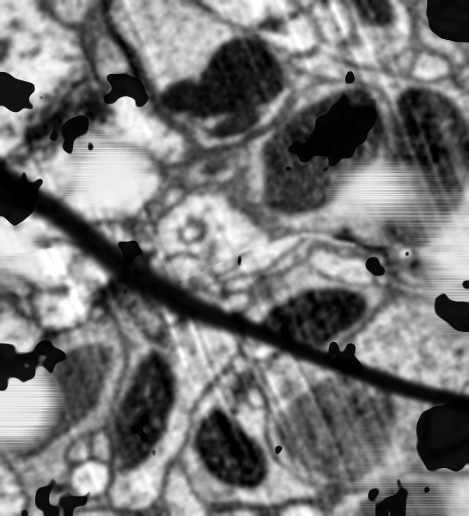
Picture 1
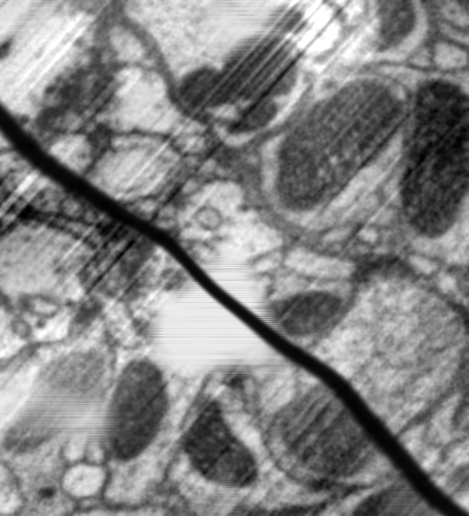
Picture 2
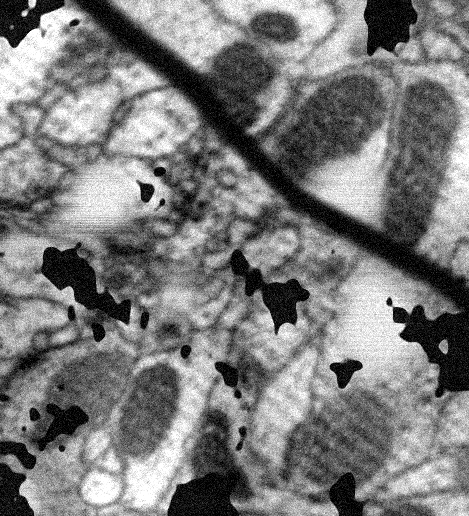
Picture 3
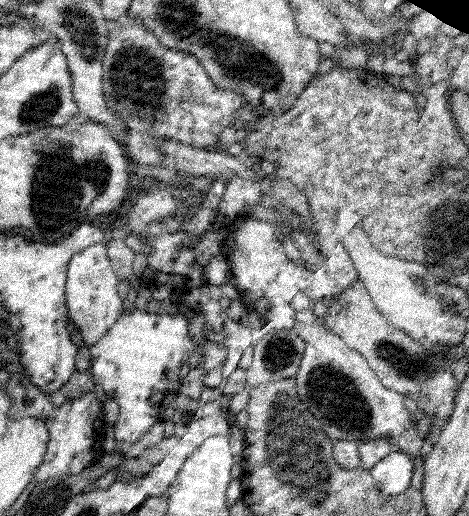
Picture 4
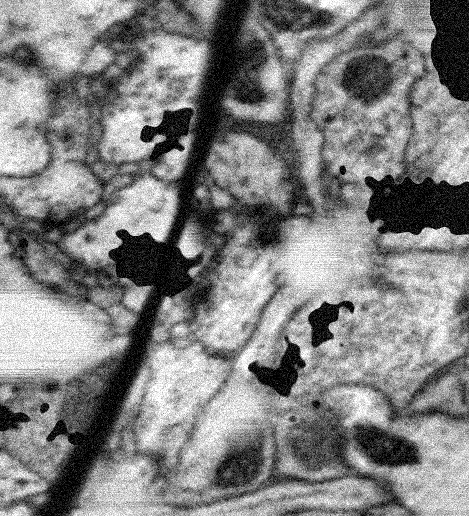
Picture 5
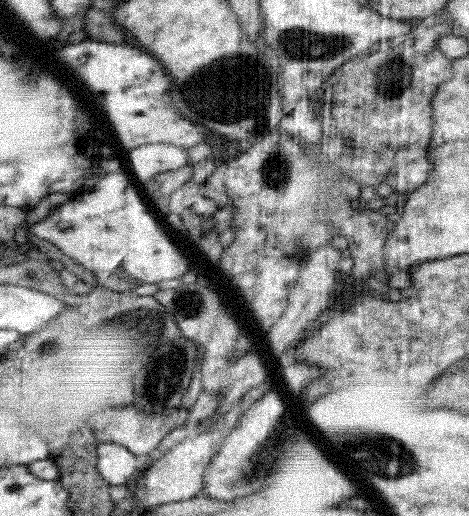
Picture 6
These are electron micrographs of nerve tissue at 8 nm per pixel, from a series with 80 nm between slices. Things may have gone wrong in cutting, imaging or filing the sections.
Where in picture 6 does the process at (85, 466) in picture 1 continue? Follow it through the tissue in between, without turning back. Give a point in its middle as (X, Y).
(118, 467)

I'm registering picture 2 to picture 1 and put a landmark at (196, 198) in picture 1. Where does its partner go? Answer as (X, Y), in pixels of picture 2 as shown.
(208, 189)

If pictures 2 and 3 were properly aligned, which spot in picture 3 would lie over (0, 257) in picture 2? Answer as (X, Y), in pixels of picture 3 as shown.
(11, 266)

